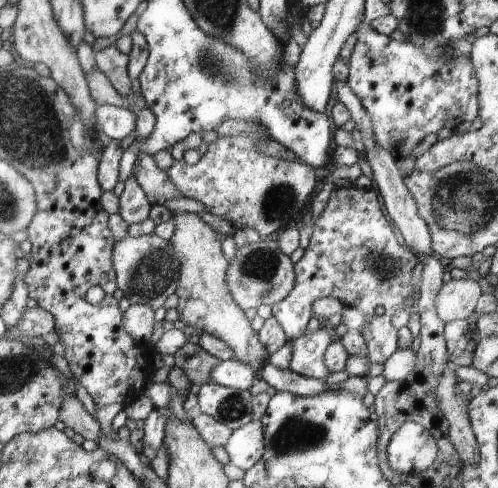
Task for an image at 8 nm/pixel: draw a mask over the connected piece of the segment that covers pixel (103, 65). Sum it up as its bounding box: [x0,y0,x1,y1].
[95,47,131,94]

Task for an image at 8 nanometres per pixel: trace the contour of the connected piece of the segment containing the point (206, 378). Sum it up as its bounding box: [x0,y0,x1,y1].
[173,343,221,385]

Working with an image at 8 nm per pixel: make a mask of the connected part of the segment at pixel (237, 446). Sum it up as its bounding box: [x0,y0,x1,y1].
[224,420,265,471]

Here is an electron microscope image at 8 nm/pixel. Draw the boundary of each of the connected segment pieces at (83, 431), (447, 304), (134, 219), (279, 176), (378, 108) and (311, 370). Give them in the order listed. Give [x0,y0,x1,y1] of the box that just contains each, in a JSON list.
[[59,394,103,444],[435,276,482,324],[119,173,152,224],[166,132,319,238],[347,20,479,159],[289,328,334,381]]

